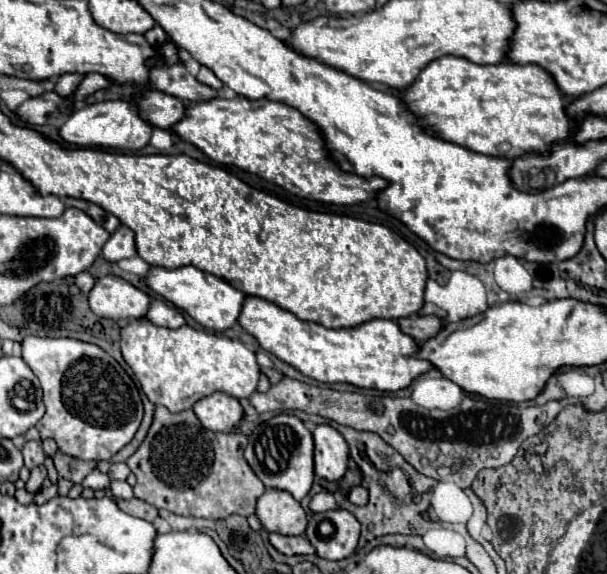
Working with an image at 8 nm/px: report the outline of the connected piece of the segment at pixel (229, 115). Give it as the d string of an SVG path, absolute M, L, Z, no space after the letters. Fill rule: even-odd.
M216 96L212 100L186 106L184 118L170 130L202 150L210 160L222 166L236 166L252 172L306 200L326 204L358 204L372 200L376 192L386 186L386 180L378 176L364 180L356 174L344 174L326 158L324 142L316 124L282 102L248 100L244 96L228 100Z

